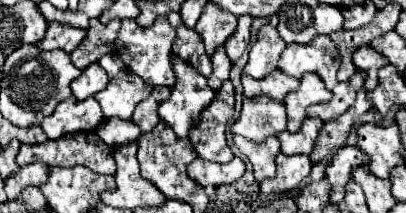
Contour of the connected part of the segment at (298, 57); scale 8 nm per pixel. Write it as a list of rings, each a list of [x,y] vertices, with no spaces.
[[[316,35],[306,45],[288,43],[278,63],[278,69],[286,71],[286,75],[294,75],[296,79],[300,79],[308,71],[318,73],[328,89],[338,85],[336,79],[338,67],[340,67],[338,49],[334,47],[328,35]]]

